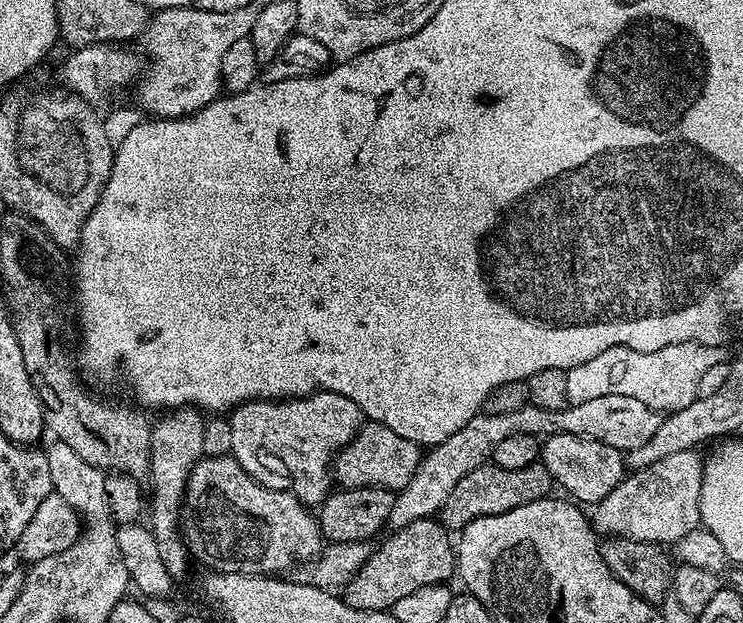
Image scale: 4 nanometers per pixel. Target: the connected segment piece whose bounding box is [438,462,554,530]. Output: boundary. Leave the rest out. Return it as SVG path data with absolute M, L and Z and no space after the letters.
M489 462L478 466L478 470L473 470L471 474L466 474L466 478L454 486L454 494L446 498L438 513L438 520L448 530L463 530L470 522L483 516L506 514L506 510L543 500L551 493L548 492L551 488L554 488L554 481L543 462L522 466L522 470L502 470L502 466Z

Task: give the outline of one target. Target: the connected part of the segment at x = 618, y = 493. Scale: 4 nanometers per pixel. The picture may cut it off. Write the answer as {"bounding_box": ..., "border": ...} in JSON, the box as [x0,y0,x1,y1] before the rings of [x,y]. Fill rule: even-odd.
{"bounding_box":[590,450,704,546],"border":[[[689,450],[670,454],[670,458],[662,458],[645,468],[637,468],[606,496],[598,501],[590,512],[592,527],[597,533],[608,538],[621,536],[631,540],[645,540],[661,546],[675,545],[690,530],[701,527],[700,495],[702,494],[702,478],[704,477],[704,460],[699,451]]]}

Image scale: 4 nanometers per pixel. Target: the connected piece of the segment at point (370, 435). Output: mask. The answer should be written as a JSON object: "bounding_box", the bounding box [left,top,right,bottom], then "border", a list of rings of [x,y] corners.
{"bounding_box":[334,422,422,494],"border":[[[365,422],[353,440],[339,452],[334,461],[334,480],[341,489],[387,488],[395,494],[414,478],[422,459],[421,445],[410,442],[375,422]]]}

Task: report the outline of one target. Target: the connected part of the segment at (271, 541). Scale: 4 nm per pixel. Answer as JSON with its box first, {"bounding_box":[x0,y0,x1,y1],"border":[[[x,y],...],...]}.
{"bounding_box":[182,456,322,576],"border":[[[210,456],[199,460],[188,476],[182,509],[182,535],[193,561],[201,560],[213,573],[276,576],[295,569],[301,562],[316,559],[322,552],[320,522],[310,513],[309,505],[300,503],[287,490],[268,488],[260,484],[233,456]]]}

